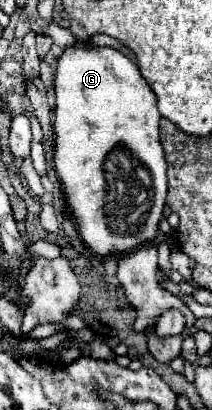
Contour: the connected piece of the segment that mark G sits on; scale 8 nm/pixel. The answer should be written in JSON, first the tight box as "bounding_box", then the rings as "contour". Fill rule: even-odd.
{"bounding_box":[55,40,167,256],"contour":[[[77,40],[75,48],[67,48],[57,60],[55,74],[55,172],[63,188],[65,212],[75,220],[81,240],[97,256],[123,256],[143,244],[155,240],[167,196],[167,162],[159,142],[159,120],[155,92],[141,78],[137,66],[113,48],[85,48],[89,40]],[[113,158],[113,172],[103,170],[103,162]]]}

